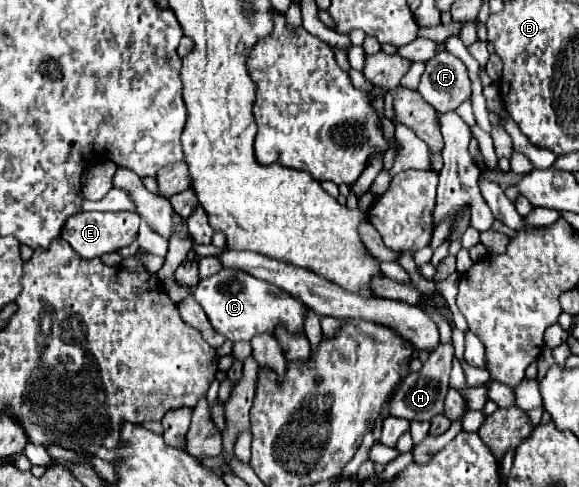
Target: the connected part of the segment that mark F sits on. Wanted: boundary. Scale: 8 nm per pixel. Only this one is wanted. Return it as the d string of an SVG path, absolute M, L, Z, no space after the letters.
M443 50L425 64L417 92L431 104L439 114L443 110L455 110L459 104L471 98L471 80L467 66Z

